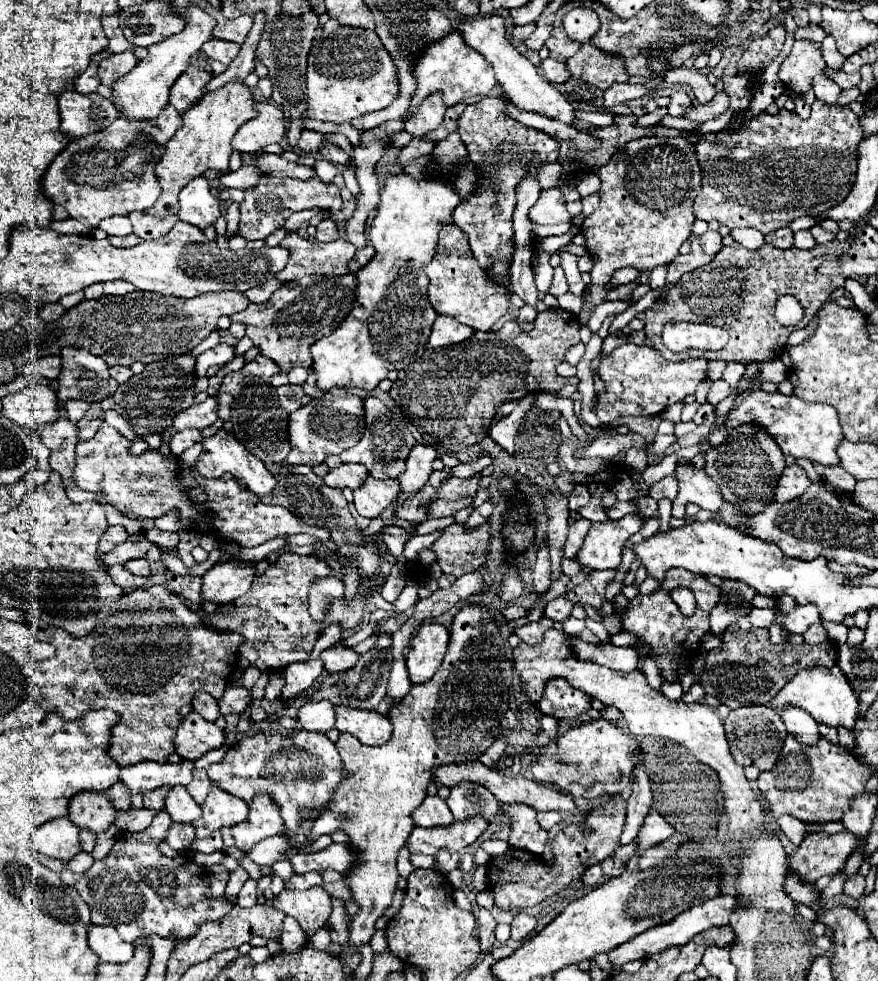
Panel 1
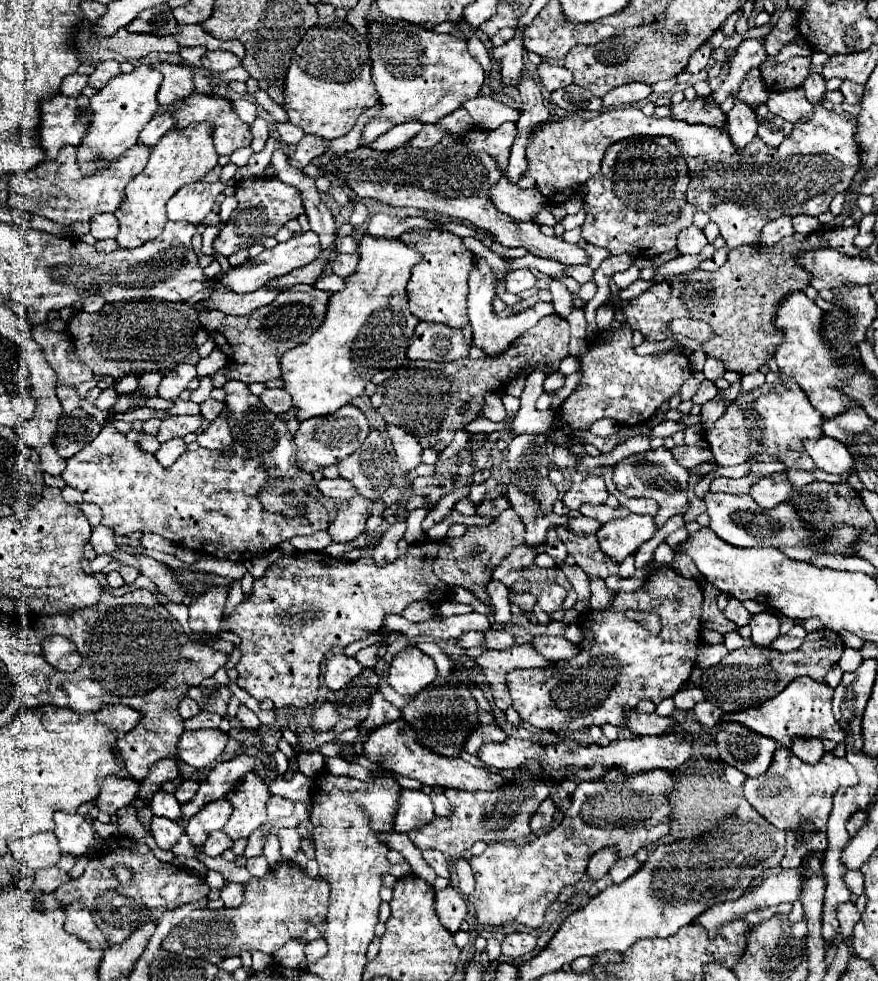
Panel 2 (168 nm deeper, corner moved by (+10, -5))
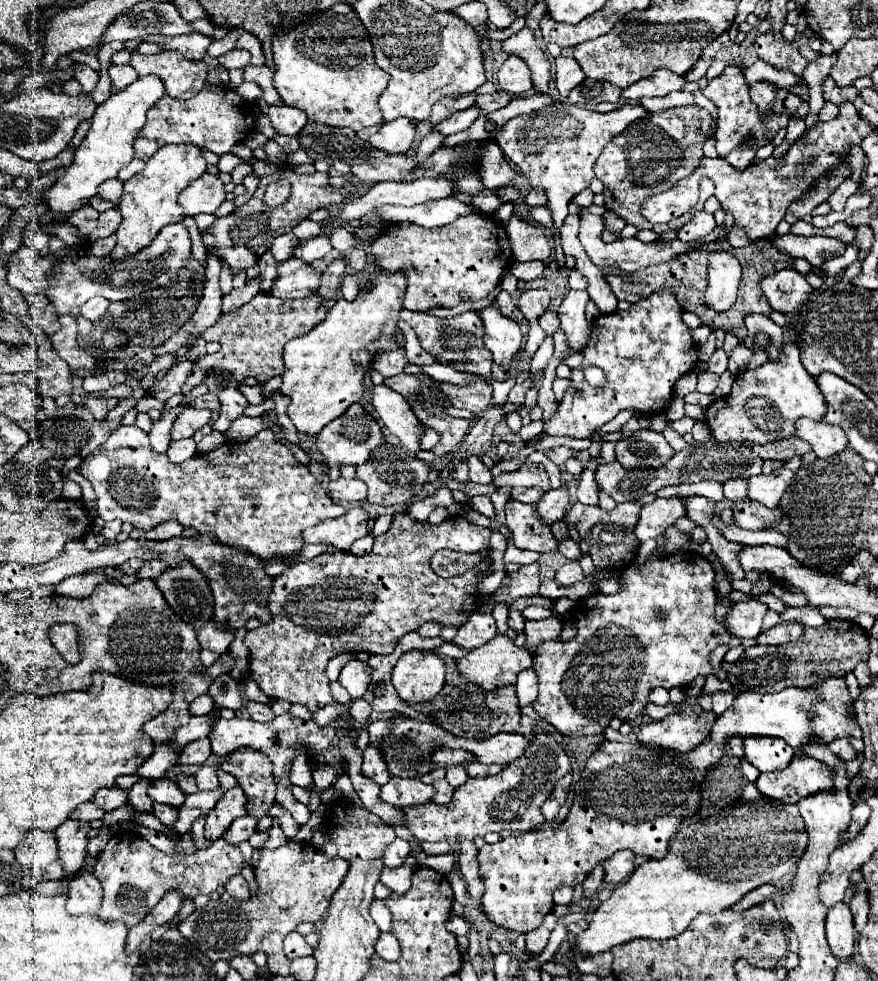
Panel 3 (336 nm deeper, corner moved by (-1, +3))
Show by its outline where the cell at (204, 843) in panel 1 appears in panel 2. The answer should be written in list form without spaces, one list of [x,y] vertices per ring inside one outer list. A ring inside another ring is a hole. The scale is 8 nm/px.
[[[212,832],[202,848],[204,848],[204,854],[208,856],[220,856],[226,848],[232,848],[232,840],[228,840],[224,832]]]

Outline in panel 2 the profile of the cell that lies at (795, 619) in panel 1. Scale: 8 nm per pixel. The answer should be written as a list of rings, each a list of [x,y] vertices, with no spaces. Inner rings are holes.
[[[758,612],[750,620],[752,632],[754,632],[754,644],[770,644],[780,634],[780,618],[768,612]]]

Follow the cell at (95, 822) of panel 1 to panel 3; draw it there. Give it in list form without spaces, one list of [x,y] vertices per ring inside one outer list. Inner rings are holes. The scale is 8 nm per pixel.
[[[65,820],[55,836],[57,836],[57,858],[63,866],[63,878],[61,880],[71,880],[77,870],[83,864],[83,858],[87,854],[87,832],[89,832],[89,824],[79,822],[79,820]]]

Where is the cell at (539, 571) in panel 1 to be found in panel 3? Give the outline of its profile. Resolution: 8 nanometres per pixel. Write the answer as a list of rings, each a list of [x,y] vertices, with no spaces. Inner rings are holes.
[[[523,464],[517,472],[511,474],[501,474],[493,480],[493,484],[499,486],[535,486],[549,490],[549,476],[541,464]]]

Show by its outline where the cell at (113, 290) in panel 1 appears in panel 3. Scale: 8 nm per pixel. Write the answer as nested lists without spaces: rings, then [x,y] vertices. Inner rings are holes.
[[[91,298],[89,302],[83,304],[81,316],[87,318],[87,320],[97,320],[97,318],[101,318],[105,314],[107,306],[109,306],[109,300],[105,300],[105,298]]]

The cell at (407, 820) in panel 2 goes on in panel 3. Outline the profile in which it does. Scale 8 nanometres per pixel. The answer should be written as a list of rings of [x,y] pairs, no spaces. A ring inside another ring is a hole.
[[[391,778],[381,786],[381,800],[395,808],[407,808],[413,804],[425,804],[433,798],[433,786],[423,784],[419,778]]]

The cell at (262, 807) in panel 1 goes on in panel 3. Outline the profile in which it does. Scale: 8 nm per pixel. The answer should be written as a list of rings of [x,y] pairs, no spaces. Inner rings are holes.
[[[239,748],[225,756],[219,768],[239,780],[239,786],[249,798],[247,814],[257,820],[267,816],[269,808],[275,804],[275,782],[269,758],[261,756],[261,752],[253,752],[253,748]]]

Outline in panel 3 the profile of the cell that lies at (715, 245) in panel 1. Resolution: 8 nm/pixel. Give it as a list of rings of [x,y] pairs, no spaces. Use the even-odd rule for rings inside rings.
[[[699,210],[693,214],[693,218],[679,230],[679,240],[697,240],[697,238],[703,238],[707,234],[713,232],[715,228],[715,218],[713,214],[705,212],[705,210]]]

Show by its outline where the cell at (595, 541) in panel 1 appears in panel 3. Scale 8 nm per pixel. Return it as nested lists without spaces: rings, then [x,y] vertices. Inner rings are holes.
[[[681,496],[657,498],[653,504],[643,506],[635,534],[637,534],[639,542],[645,542],[649,538],[659,538],[669,526],[675,524],[677,518],[681,518],[685,514],[687,514],[685,498],[681,498]]]

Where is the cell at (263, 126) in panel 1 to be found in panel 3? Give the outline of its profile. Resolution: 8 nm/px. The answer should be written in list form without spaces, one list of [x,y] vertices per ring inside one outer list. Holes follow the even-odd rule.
[[[205,86],[195,98],[189,100],[173,100],[171,96],[157,100],[155,106],[149,108],[147,122],[139,136],[165,144],[193,144],[221,156],[227,154],[235,142],[243,142],[253,128],[255,118],[237,92],[221,86]]]

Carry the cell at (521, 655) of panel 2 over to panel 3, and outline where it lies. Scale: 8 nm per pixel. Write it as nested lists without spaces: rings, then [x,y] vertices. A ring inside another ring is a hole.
[[[495,636],[493,640],[489,640],[487,644],[471,650],[467,656],[455,660],[455,668],[457,672],[471,684],[477,684],[485,690],[493,690],[493,688],[503,688],[505,684],[515,684],[515,678],[521,670],[531,668],[533,658],[525,648],[517,648],[513,640],[509,640],[507,636]]]

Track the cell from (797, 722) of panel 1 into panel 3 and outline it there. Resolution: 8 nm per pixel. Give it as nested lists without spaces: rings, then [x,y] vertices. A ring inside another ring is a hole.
[[[837,738],[837,740],[829,742],[829,748],[831,748],[837,756],[841,756],[843,760],[855,760],[855,758],[857,758],[857,752],[855,752],[855,748],[849,744],[847,738]]]

